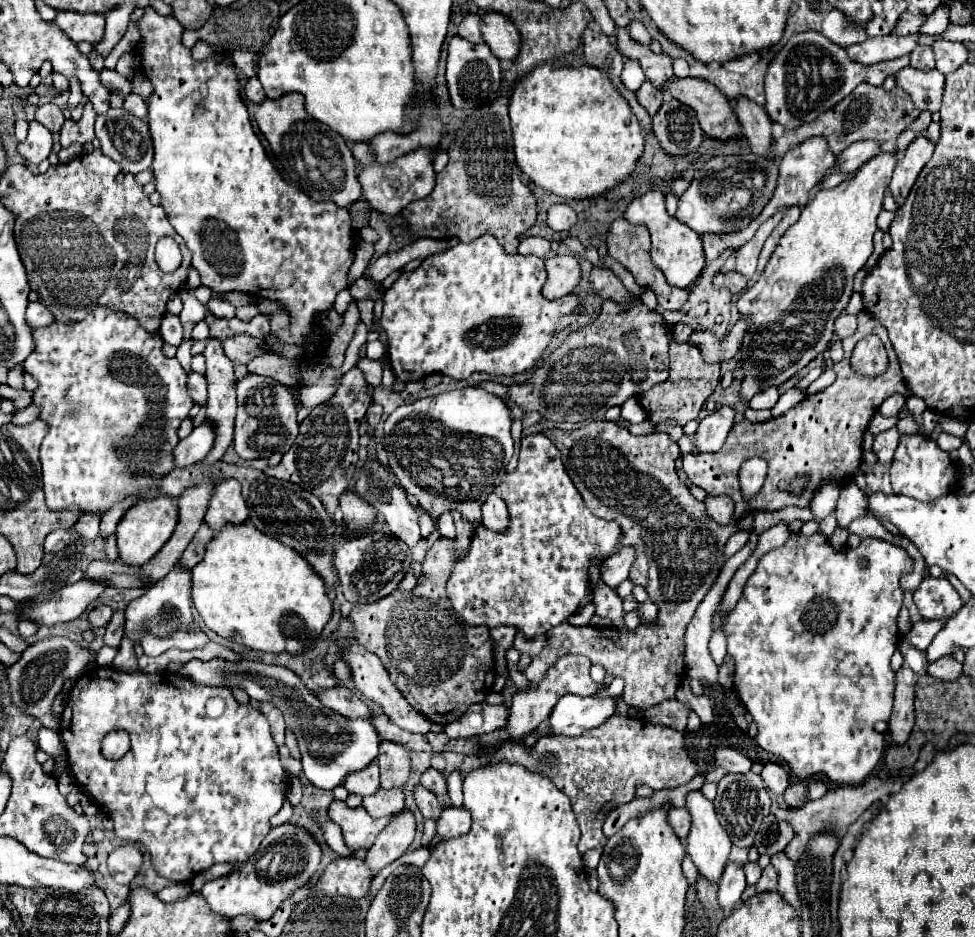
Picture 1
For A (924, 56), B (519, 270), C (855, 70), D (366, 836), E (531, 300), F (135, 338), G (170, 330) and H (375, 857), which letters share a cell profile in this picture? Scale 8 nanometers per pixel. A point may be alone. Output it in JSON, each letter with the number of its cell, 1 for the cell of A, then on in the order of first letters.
{"A":1,"B":2,"C":3,"D":4,"E":2,"F":5,"G":6,"H":7}

